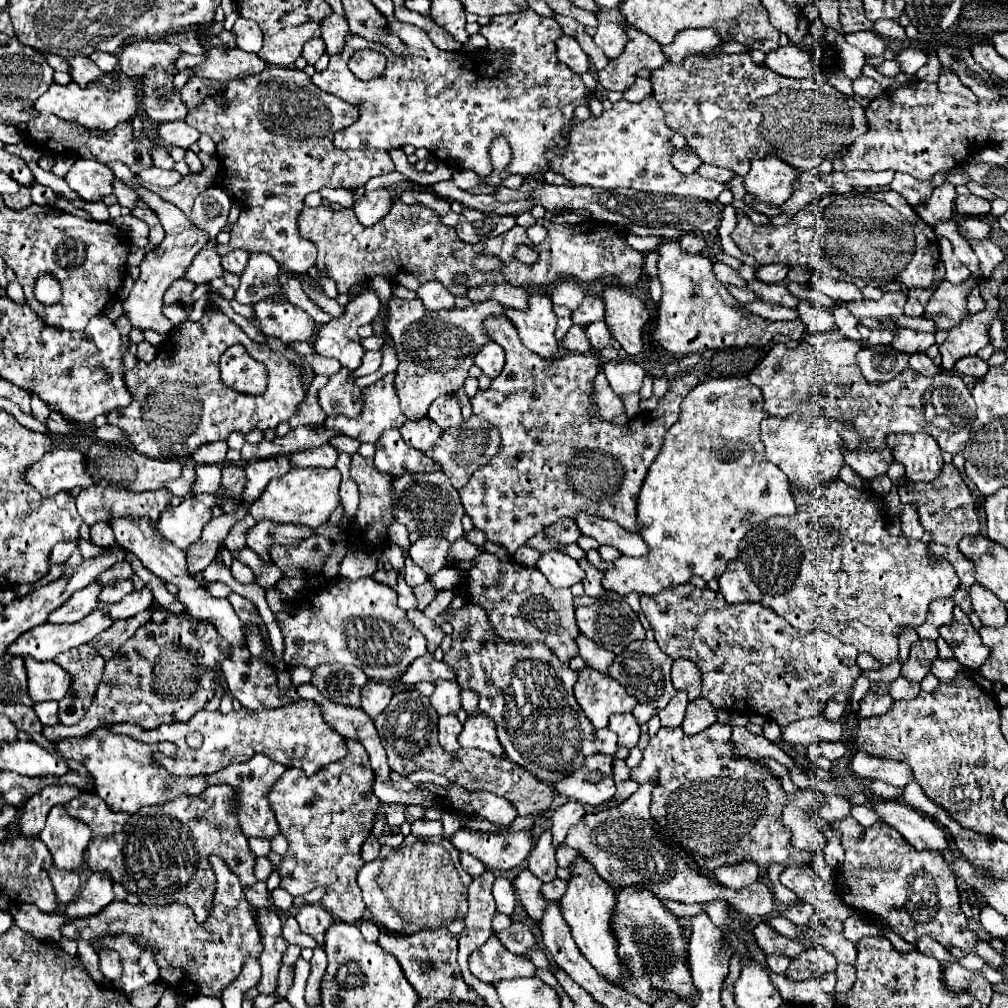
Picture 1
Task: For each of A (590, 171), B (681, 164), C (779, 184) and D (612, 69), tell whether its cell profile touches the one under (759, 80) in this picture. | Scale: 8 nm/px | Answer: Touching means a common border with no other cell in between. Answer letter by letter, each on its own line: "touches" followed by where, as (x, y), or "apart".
A: touches (663, 113)
B: touches (695, 152)
C: touches (778, 157)
D: touches (660, 68)

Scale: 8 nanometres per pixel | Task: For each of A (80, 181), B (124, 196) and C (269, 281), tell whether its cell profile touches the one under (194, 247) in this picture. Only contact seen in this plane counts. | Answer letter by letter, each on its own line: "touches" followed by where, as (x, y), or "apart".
A: touches (111, 170)
B: touches (129, 186)
C: apart

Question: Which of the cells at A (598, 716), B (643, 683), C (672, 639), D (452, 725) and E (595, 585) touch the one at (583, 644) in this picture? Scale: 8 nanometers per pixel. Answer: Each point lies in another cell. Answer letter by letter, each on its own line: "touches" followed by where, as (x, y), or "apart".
A: touches (596, 670)
B: touches (611, 664)
C: apart
D: apart
E: apart

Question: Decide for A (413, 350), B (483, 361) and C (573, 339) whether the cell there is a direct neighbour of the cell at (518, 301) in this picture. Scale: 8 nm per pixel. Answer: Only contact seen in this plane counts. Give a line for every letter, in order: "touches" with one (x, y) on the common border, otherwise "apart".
A: touches (492, 301)
B: apart
C: apart

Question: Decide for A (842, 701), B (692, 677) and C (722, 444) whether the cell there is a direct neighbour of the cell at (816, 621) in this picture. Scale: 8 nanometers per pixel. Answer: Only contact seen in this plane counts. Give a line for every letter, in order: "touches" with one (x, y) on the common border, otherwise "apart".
A: apart
B: apart
C: touches (758, 524)

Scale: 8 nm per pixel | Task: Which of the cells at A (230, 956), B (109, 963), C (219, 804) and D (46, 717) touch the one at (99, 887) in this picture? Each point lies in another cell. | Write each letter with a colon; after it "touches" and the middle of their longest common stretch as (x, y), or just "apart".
A: touches (90, 914)
B: apart
C: touches (102, 873)
D: apart

